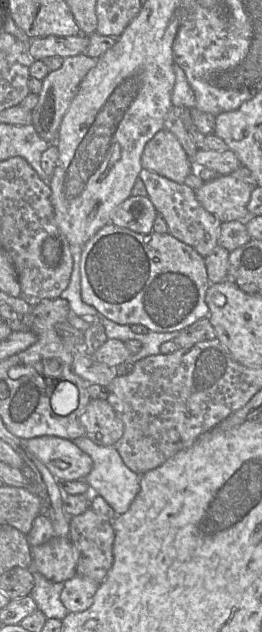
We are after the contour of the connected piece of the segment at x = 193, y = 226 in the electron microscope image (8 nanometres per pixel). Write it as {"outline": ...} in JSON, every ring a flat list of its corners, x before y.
{"outline":[[144,168,138,176,146,187,147,197,167,223,168,233,191,246,203,258,208,256,218,245,219,229,222,222,200,204,195,191,184,183,174,182]]}

